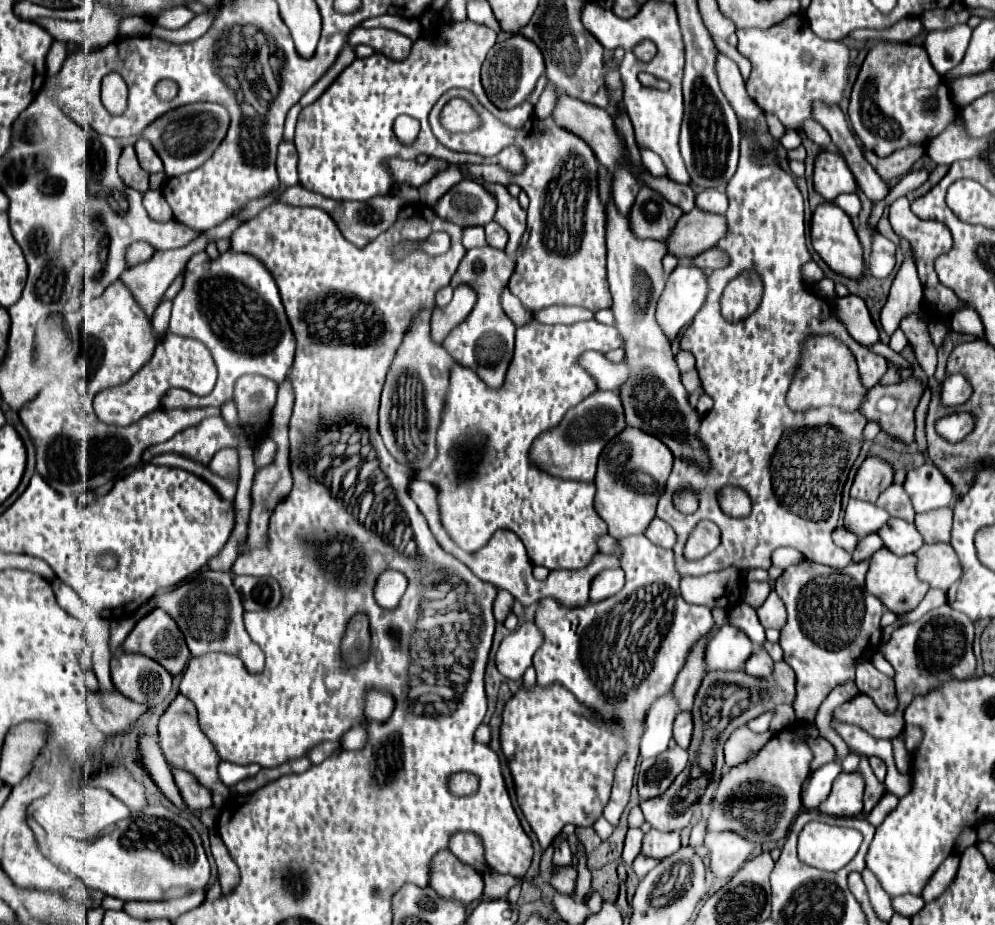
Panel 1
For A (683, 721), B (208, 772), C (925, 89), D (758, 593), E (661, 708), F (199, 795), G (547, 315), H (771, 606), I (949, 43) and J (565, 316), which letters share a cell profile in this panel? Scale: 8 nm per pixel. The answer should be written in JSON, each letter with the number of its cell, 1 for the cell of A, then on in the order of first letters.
{"A":1,"B":2,"C":3,"D":4,"E":5,"F":6,"G":7,"H":8,"I":9,"J":7}

